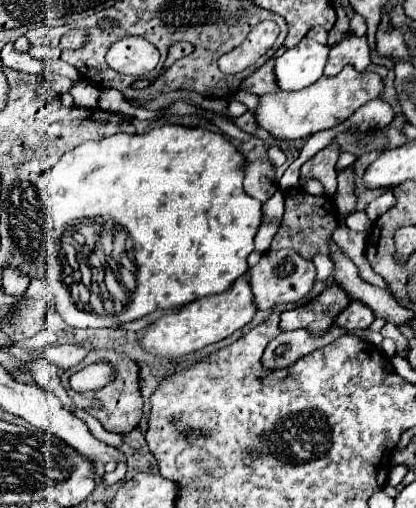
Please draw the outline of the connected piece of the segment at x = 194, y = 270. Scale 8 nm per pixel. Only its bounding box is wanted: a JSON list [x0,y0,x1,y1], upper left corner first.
[48,124,262,328]

